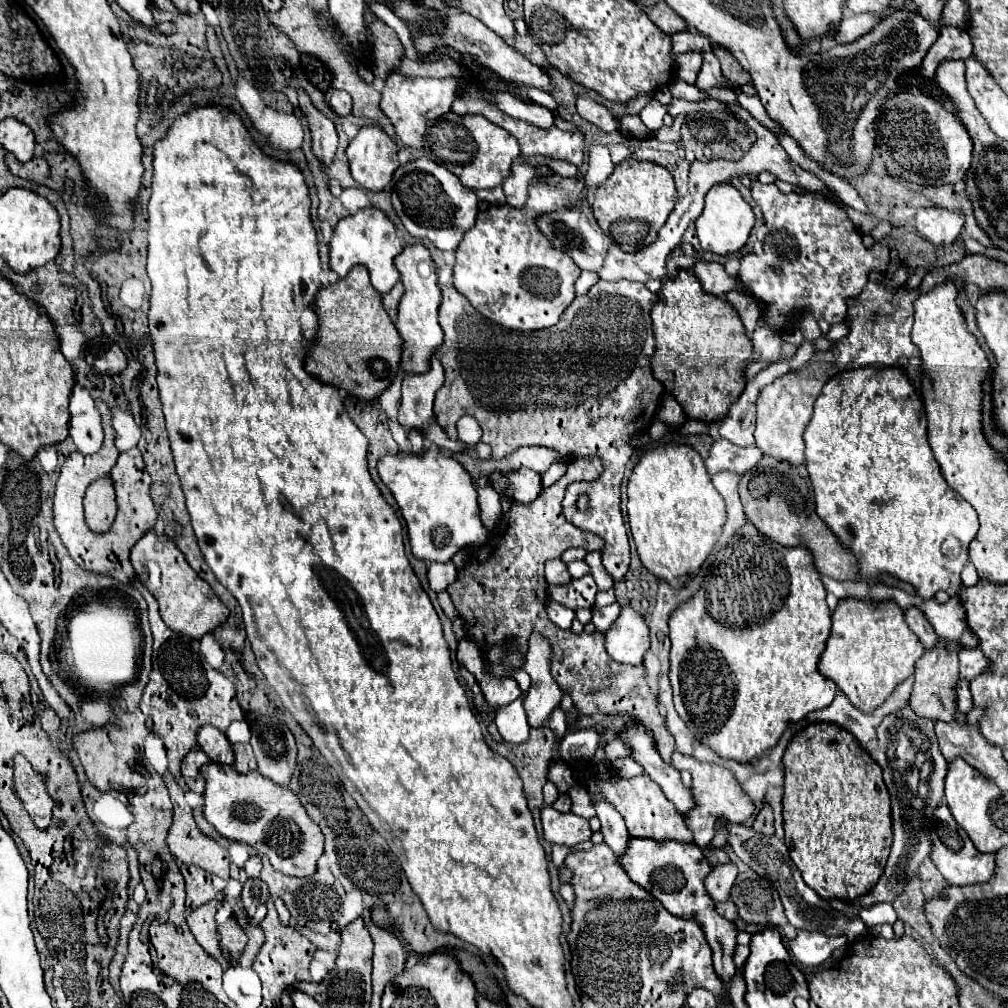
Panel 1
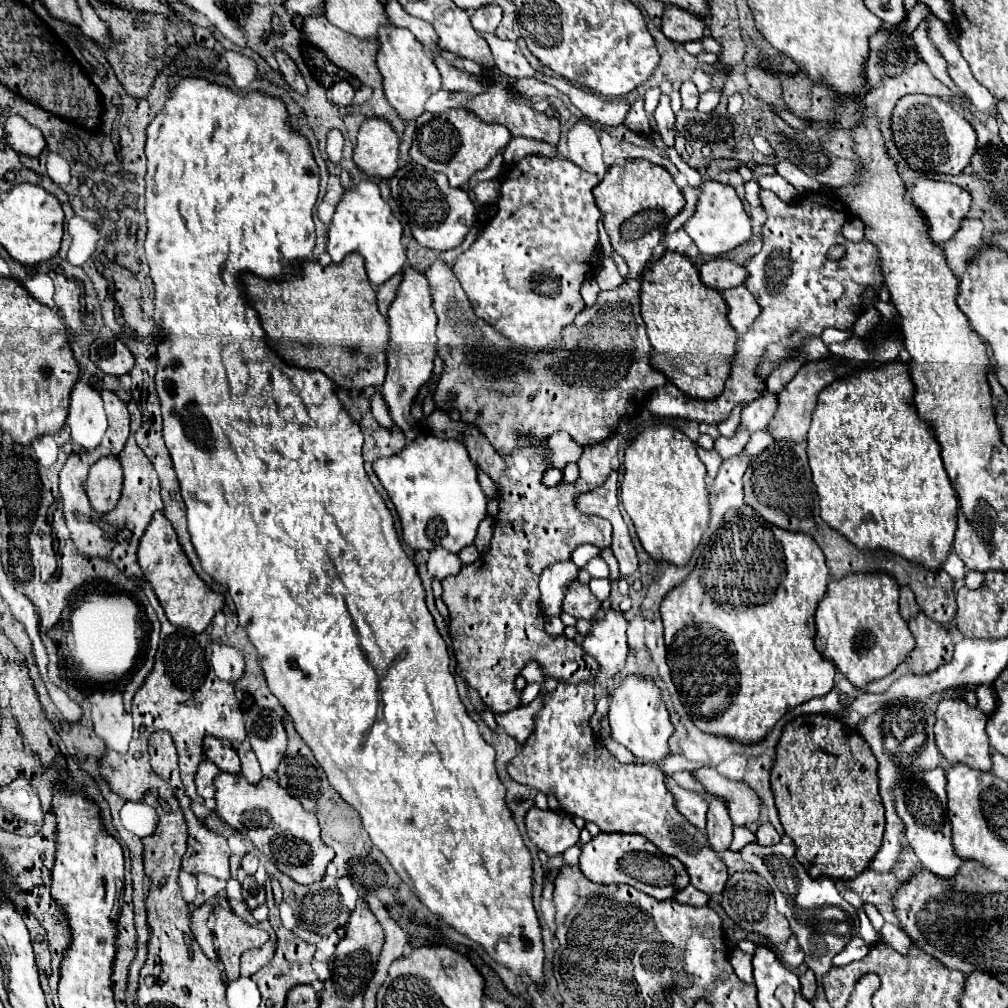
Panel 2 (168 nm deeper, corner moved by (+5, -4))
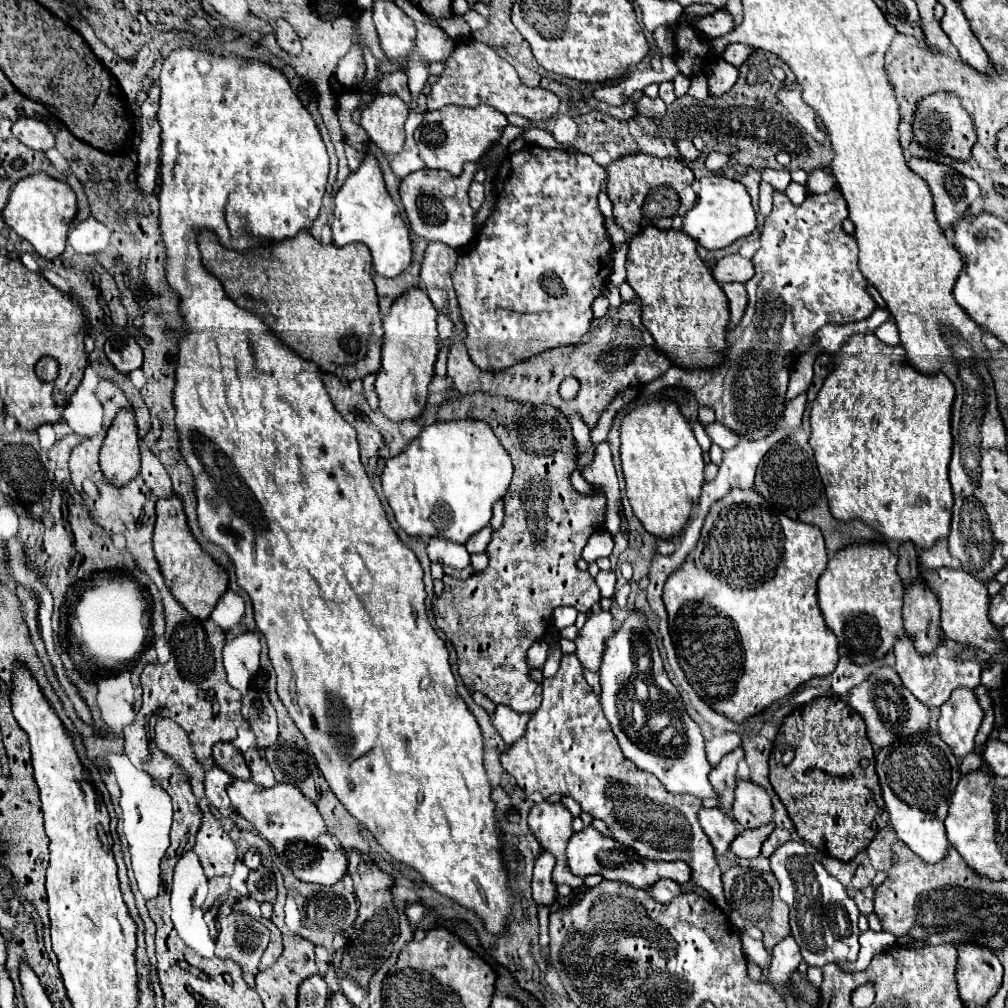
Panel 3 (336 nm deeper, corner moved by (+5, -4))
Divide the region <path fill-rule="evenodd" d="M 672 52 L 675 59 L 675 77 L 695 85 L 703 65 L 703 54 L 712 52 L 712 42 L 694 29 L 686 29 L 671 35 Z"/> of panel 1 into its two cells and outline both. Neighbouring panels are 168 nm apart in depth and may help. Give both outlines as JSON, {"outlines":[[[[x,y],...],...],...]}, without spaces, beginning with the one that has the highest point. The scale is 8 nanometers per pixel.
{"outlines":[[[[686,29],[680,33],[671,35],[672,52],[675,55],[700,51],[701,53],[712,52],[712,42],[704,35],[700,35],[694,29]]],[[[692,51],[691,53],[681,55],[674,54],[675,77],[680,78],[688,84],[695,85],[697,75],[699,75],[700,68],[703,65],[703,54],[700,51]]]]}

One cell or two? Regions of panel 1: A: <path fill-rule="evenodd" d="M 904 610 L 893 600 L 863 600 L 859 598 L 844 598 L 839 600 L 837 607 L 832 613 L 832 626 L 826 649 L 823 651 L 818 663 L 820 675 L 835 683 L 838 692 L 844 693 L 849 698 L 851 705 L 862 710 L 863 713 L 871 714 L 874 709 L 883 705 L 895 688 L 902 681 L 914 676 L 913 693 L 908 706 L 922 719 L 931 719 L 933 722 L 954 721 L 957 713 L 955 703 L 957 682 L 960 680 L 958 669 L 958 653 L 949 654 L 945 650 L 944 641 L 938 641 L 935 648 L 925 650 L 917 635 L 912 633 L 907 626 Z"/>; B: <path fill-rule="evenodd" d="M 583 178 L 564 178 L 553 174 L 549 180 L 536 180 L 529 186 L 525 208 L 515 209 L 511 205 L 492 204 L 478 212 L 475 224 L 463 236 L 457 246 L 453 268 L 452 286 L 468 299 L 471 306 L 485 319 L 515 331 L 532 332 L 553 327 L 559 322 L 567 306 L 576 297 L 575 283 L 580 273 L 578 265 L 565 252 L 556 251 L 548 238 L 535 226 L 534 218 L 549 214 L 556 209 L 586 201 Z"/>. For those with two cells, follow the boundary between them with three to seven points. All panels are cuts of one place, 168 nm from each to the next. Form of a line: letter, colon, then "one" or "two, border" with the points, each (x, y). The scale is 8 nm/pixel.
A: two, border (925, 650), (914, 663), (914, 675)
B: one

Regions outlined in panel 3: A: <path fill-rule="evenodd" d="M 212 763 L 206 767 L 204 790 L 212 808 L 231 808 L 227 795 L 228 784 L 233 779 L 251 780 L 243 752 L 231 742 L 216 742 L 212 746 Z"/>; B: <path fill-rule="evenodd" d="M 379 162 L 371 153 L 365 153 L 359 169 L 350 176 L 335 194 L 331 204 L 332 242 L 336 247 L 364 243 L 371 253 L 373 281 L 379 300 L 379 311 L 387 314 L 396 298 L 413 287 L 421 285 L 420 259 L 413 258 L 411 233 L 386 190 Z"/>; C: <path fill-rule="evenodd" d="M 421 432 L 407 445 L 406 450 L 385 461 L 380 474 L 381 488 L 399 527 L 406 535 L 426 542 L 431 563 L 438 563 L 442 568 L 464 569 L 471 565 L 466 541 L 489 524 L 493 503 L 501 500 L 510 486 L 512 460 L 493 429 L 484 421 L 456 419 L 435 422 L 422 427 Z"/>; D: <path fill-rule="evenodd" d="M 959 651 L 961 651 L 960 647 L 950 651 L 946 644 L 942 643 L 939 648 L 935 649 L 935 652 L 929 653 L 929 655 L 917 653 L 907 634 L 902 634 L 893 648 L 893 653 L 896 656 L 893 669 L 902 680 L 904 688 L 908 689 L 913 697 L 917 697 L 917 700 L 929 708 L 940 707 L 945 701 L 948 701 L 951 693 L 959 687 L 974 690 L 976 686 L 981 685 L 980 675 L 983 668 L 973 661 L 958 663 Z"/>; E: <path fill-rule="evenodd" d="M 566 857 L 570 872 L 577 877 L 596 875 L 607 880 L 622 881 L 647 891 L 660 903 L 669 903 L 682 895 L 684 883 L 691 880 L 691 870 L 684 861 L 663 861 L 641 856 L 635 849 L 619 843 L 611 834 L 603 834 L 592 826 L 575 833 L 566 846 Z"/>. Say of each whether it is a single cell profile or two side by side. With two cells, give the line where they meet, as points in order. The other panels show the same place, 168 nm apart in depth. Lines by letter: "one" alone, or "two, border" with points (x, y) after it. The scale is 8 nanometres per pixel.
A: two, border (212, 763), (215, 763), (233, 778)
B: two, border (414, 259), (395, 276), (384, 277), (376, 273), (374, 274)
C: two, border (425, 541), (437, 536), (464, 544)
D: one
E: two, border (680, 885), (671, 879), (660, 879), (647, 891)

